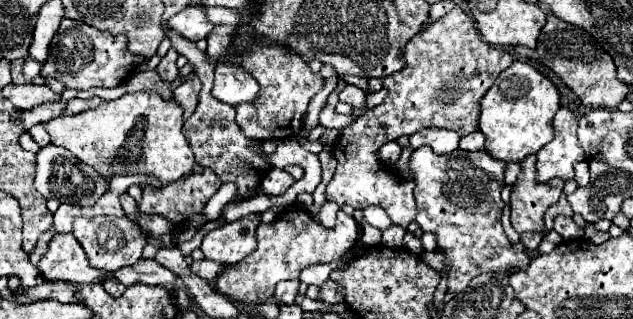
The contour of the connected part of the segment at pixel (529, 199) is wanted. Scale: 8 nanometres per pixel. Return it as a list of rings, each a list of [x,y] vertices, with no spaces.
[[[536,155],[526,157],[520,165],[522,165],[522,171],[520,171],[516,183],[512,185],[510,221],[518,233],[532,231],[532,233],[540,233],[544,237],[546,235],[544,213],[562,195],[564,181],[552,179],[548,183],[538,183],[534,177]]]

